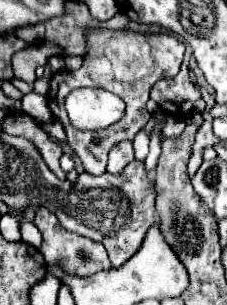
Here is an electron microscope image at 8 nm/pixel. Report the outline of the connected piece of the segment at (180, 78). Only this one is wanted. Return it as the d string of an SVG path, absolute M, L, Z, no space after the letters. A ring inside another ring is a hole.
M184 60L180 74L172 80L158 80L156 88L152 88L150 98L156 100L166 114L174 116L188 116L194 102L200 98L200 90L188 78L188 60ZM172 102L172 104L162 104ZM184 104L184 106L182 106Z

